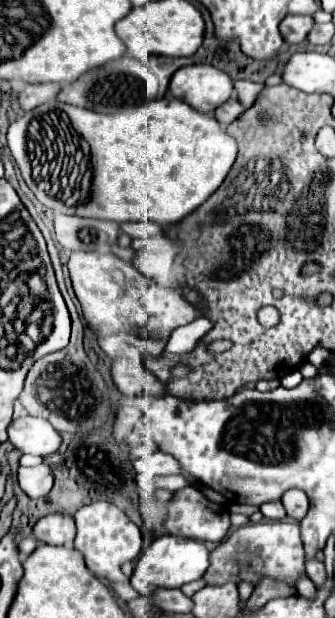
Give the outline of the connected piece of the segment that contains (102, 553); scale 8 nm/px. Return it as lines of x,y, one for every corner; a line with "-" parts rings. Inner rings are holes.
92,502
82,506
74,514
76,522
76,538
74,548
84,556
86,568
102,580
124,580
120,566
124,562
136,560
142,550
142,532
140,528
114,504
110,502

